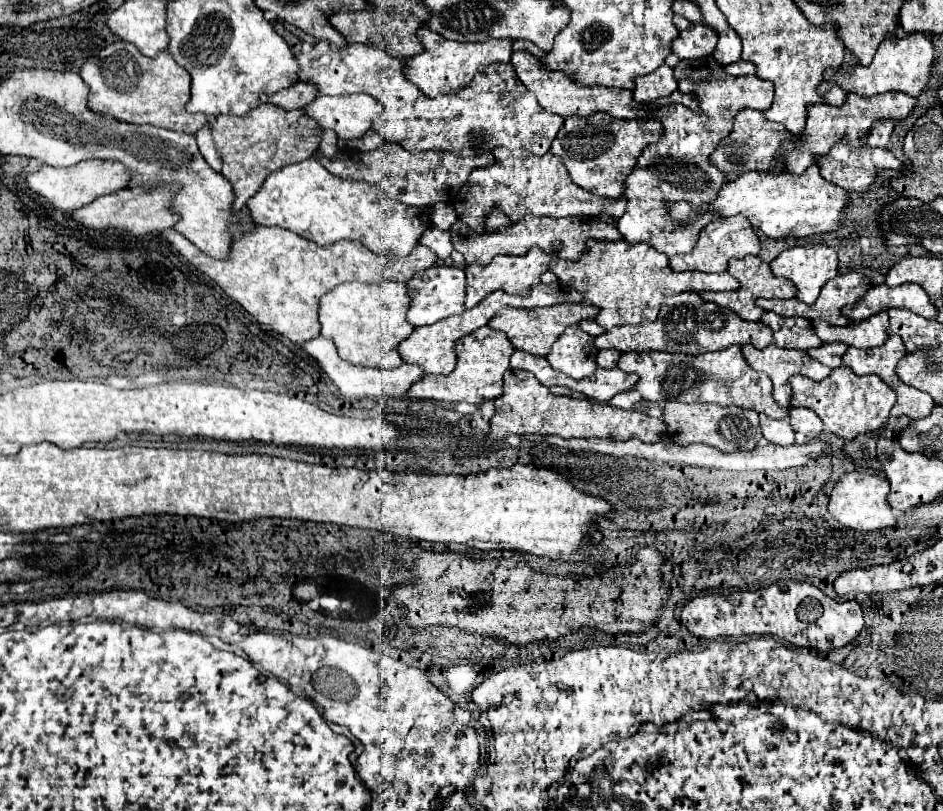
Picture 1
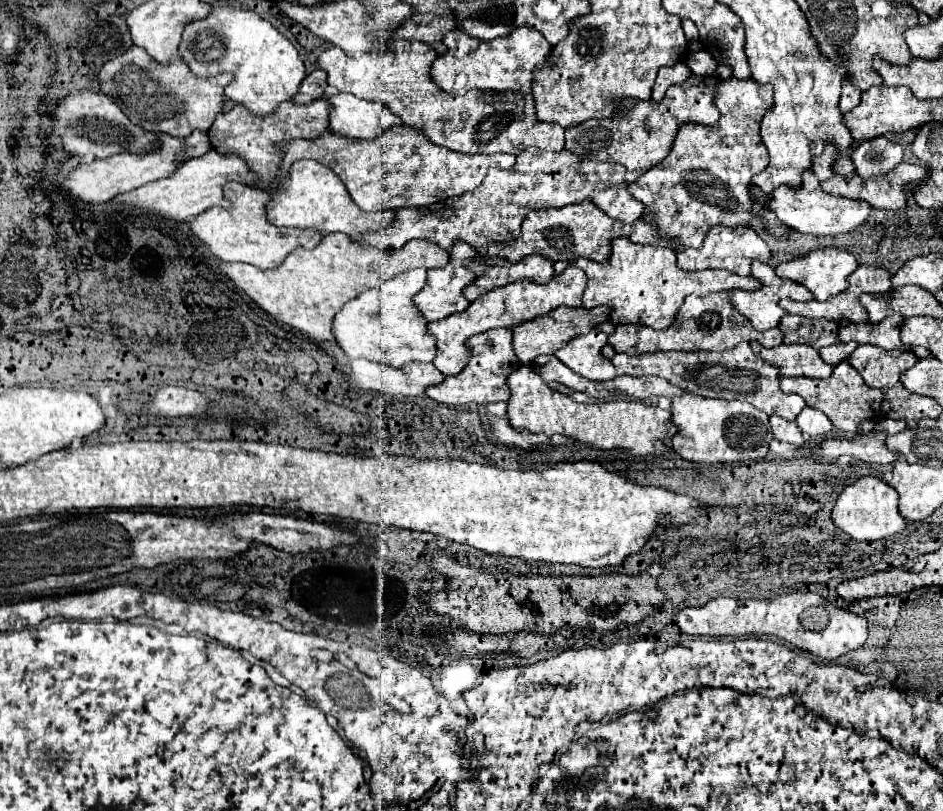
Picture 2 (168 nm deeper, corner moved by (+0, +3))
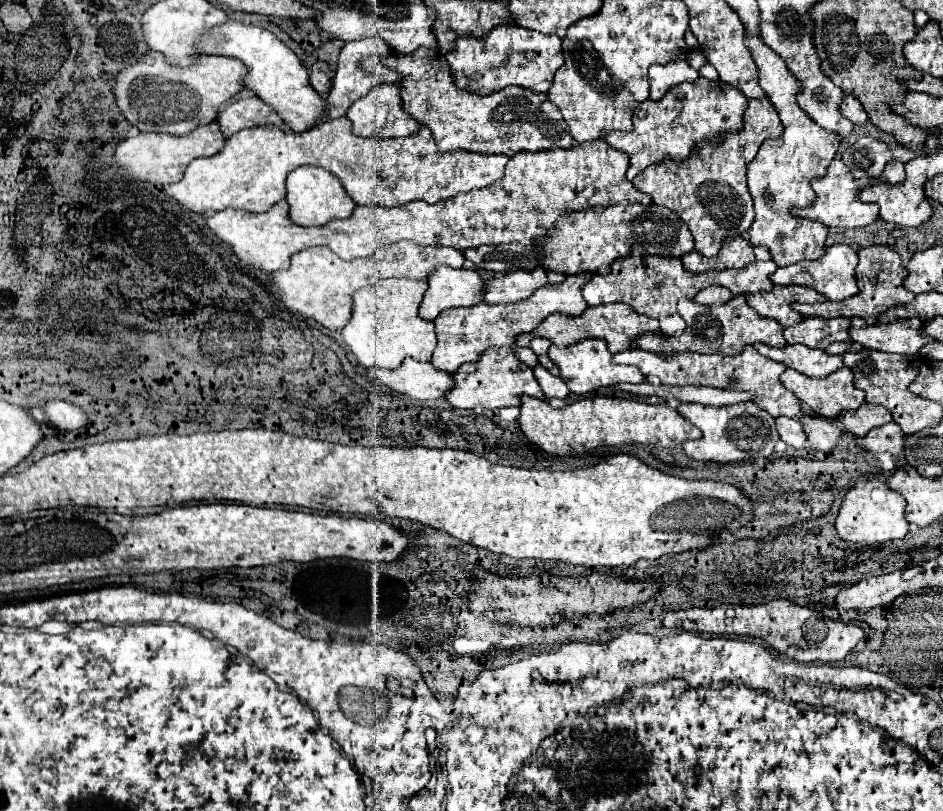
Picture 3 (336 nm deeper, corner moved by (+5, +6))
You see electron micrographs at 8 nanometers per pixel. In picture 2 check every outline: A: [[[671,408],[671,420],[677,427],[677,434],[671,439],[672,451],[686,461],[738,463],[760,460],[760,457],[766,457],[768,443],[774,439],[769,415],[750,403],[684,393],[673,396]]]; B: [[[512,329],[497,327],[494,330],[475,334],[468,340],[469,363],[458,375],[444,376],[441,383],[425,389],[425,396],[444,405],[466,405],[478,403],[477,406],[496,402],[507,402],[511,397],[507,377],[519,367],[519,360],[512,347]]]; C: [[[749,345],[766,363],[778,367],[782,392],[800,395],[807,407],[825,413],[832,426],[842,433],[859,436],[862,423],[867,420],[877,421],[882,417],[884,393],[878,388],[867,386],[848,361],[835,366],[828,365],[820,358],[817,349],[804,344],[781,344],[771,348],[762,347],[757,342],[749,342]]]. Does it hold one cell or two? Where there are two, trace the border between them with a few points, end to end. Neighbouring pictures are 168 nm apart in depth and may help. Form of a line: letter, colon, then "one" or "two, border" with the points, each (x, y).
A: one
B: one
C: two, border (834, 366), (831, 373), (825, 378), (800, 375), (784, 376), (780, 380)

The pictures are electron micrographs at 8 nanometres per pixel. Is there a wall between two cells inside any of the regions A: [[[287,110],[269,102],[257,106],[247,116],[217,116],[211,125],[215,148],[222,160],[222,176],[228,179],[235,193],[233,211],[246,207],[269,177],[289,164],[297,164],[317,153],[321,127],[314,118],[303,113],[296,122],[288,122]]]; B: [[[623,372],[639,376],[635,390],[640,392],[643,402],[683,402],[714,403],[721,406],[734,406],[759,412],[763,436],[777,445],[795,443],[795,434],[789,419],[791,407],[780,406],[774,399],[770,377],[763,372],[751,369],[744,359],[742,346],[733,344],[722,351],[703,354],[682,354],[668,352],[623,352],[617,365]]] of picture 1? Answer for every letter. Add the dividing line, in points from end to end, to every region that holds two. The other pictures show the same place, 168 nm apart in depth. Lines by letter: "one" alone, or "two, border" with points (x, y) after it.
A: one
B: two, border (759, 413), (763, 412), (769, 417), (775, 418), (788, 417)

